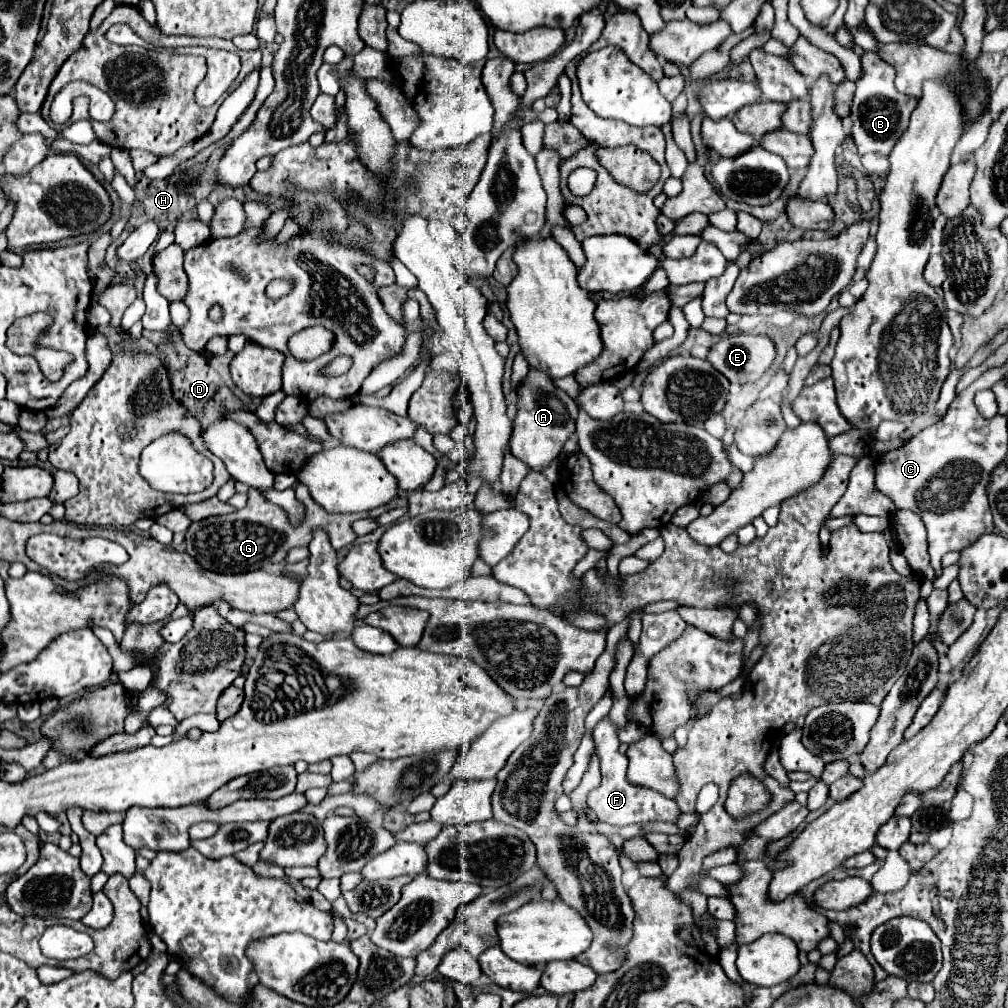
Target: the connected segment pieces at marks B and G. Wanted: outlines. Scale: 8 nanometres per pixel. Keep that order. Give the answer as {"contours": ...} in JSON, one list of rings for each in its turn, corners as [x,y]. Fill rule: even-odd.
{"contours":[[[[866,52],[862,56],[862,76],[856,80],[856,94],[852,100],[852,138],[858,146],[858,154],[876,152],[888,156],[894,148],[894,142],[898,142],[898,138],[904,134],[914,106],[918,106],[916,98],[900,94],[896,90],[894,78],[896,70],[878,54]]],[[[300,484],[296,486],[296,498],[304,502],[306,512],[304,512],[304,520],[300,526],[294,526],[288,518],[288,512],[282,510],[280,506],[268,502],[258,490],[250,488],[248,490],[248,504],[246,508],[234,512],[234,514],[226,514],[226,516],[210,516],[198,522],[192,522],[188,532],[186,532],[186,552],[190,556],[194,556],[198,560],[198,564],[206,570],[212,572],[222,572],[222,574],[236,574],[236,572],[250,572],[250,570],[260,570],[262,566],[268,564],[276,564],[276,562],[284,562],[288,550],[292,550],[294,546],[308,546],[316,530],[324,530],[330,538],[330,544],[340,550],[344,546],[348,546],[354,538],[356,532],[352,530],[354,520],[360,518],[378,518],[380,514],[384,514],[388,508],[396,508],[396,506],[404,506],[406,496],[398,496],[392,502],[374,508],[372,512],[364,512],[364,514],[330,514],[326,510],[322,510],[308,494],[306,486],[302,488]]]]}

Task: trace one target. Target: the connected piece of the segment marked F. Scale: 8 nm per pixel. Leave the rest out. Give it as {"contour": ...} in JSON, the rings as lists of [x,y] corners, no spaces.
{"contour":[[[604,718],[598,722],[594,728],[594,742],[596,750],[600,756],[600,770],[602,770],[602,782],[598,788],[594,788],[588,794],[588,808],[598,816],[598,820],[614,824],[614,826],[628,826],[628,824],[640,824],[640,822],[670,822],[674,824],[680,818],[680,810],[674,800],[648,790],[648,788],[638,788],[632,786],[626,780],[626,768],[628,768],[628,758],[626,754],[618,752],[618,736],[616,736],[616,726]]]}

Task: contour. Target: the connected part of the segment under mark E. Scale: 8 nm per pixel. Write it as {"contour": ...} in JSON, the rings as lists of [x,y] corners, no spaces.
{"contour":[[[732,334],[716,342],[708,352],[708,362],[730,382],[756,382],[776,356],[774,342],[766,336]]]}

